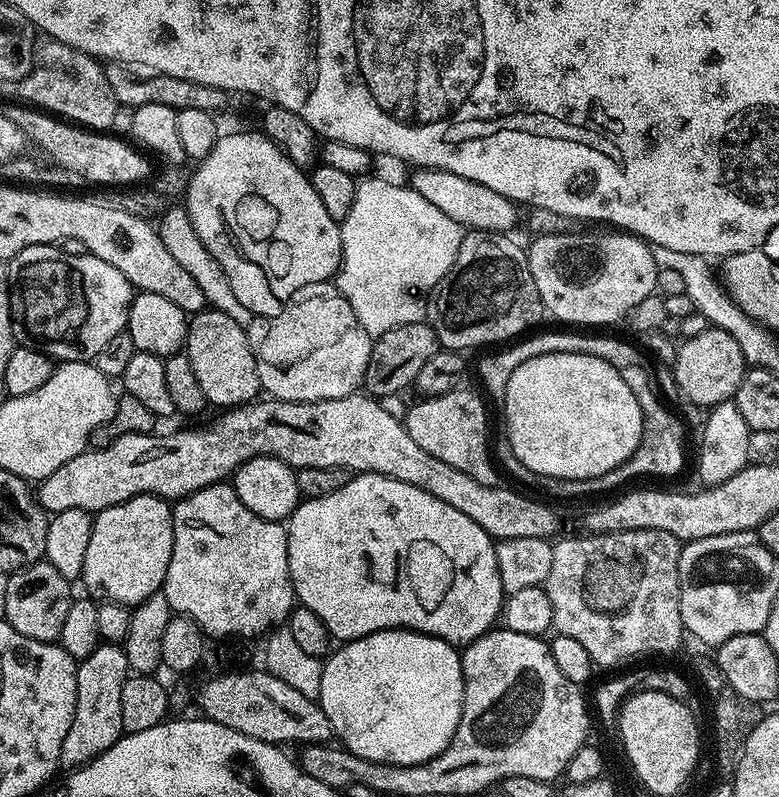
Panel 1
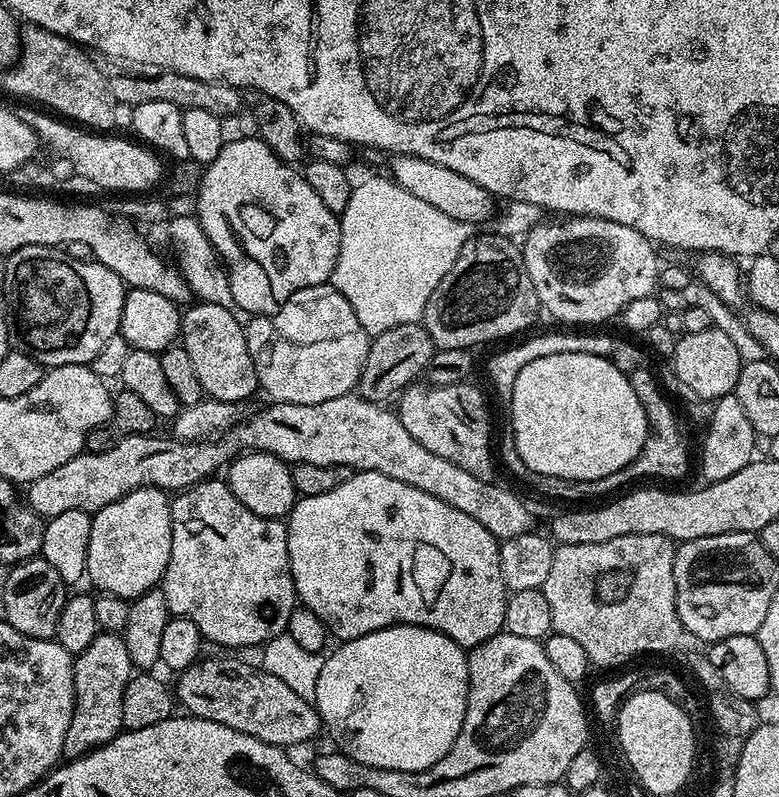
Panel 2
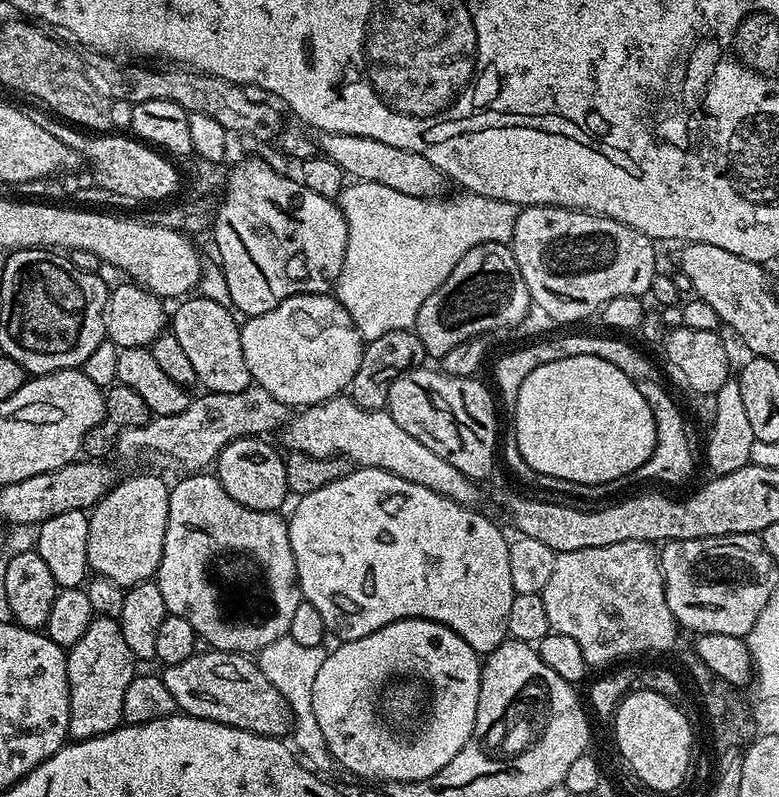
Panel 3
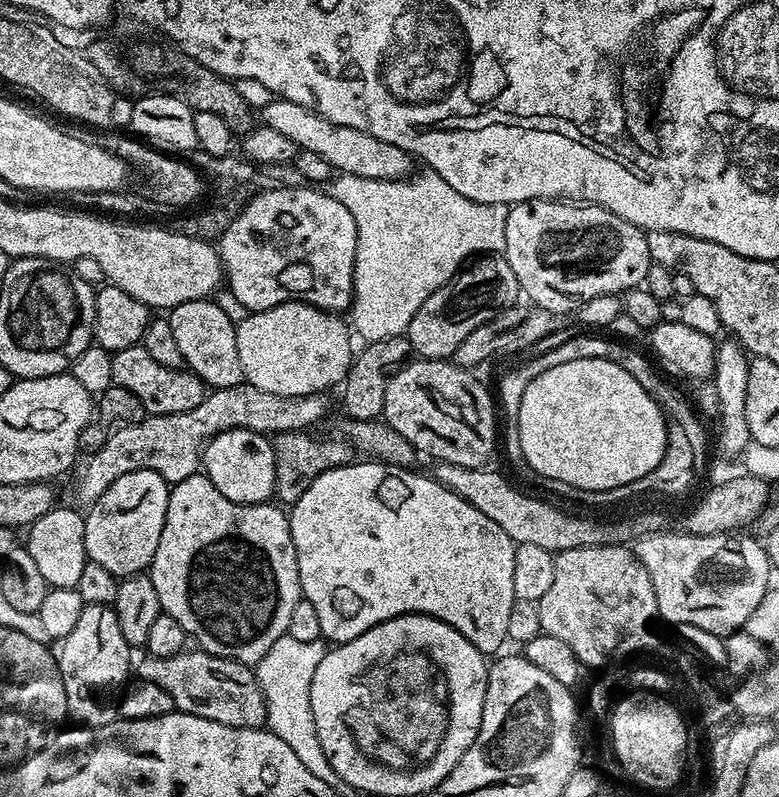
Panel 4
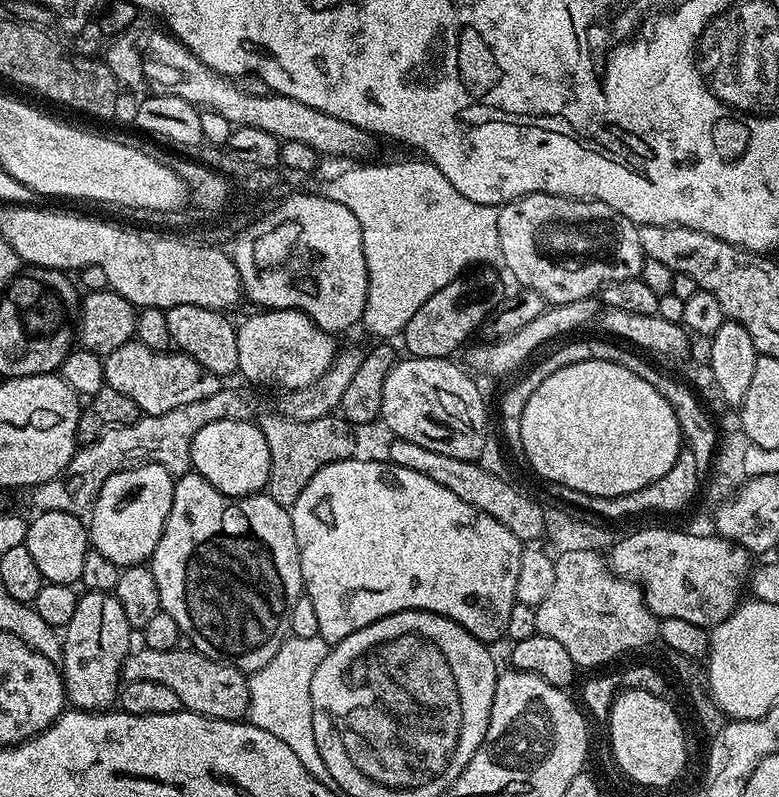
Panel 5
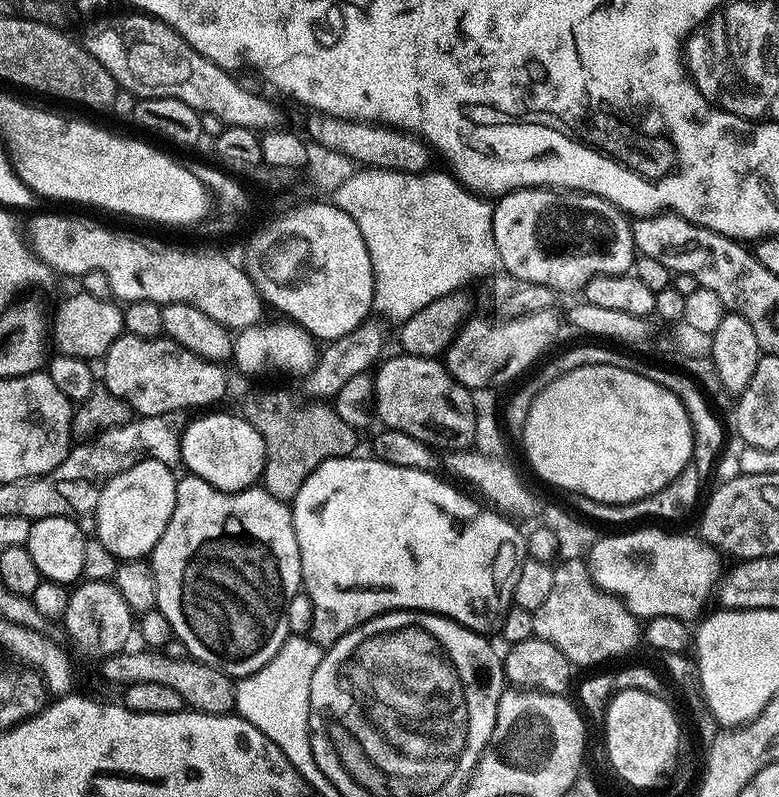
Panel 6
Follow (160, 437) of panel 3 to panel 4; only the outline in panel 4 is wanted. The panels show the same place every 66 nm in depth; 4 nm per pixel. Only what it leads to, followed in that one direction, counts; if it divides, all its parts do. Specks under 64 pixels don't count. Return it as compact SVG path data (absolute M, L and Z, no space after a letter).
M247 382L209 391L194 410L165 416L145 415L142 422L117 426L108 433L106 442L87 457L84 469L76 480L71 503L84 510L98 498L122 474L134 470L154 470L169 485L197 475L202 468L204 447L218 434L226 430L250 430L265 434L303 432L315 429L315 424L328 412L328 400L324 392L302 397L282 397L270 394Z

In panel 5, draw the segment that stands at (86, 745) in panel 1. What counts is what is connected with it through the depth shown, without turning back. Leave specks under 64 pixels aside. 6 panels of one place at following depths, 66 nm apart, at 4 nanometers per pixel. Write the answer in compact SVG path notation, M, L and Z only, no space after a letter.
M85 591L77 599L74 618L70 618L67 628L62 632L62 677L67 703L82 712L103 712L117 703L122 683L121 668L130 653L128 639L134 636L134 629L126 622L118 598L110 592Z

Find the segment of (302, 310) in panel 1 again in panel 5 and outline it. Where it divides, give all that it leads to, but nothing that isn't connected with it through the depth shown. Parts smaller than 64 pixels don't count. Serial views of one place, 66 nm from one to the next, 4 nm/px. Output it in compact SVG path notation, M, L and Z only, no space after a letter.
M292 309L257 311L237 327L241 377L256 383L276 384L282 390L308 386L325 372L338 351L331 333L324 332L304 312Z

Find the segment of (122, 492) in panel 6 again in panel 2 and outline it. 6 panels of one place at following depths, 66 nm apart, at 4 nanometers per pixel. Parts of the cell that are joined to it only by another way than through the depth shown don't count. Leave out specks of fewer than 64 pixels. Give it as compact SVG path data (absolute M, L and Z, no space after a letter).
M139 488L92 516L86 576L97 593L137 600L163 581L171 557L172 505L165 489Z

